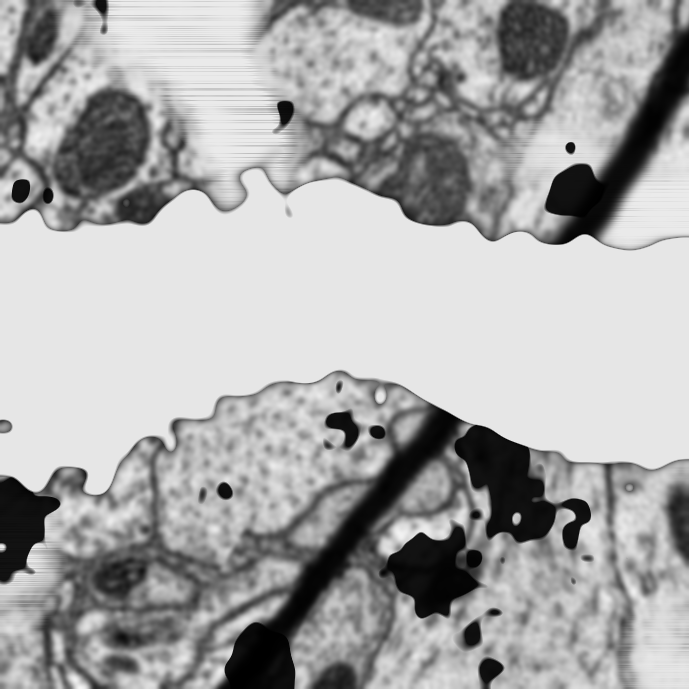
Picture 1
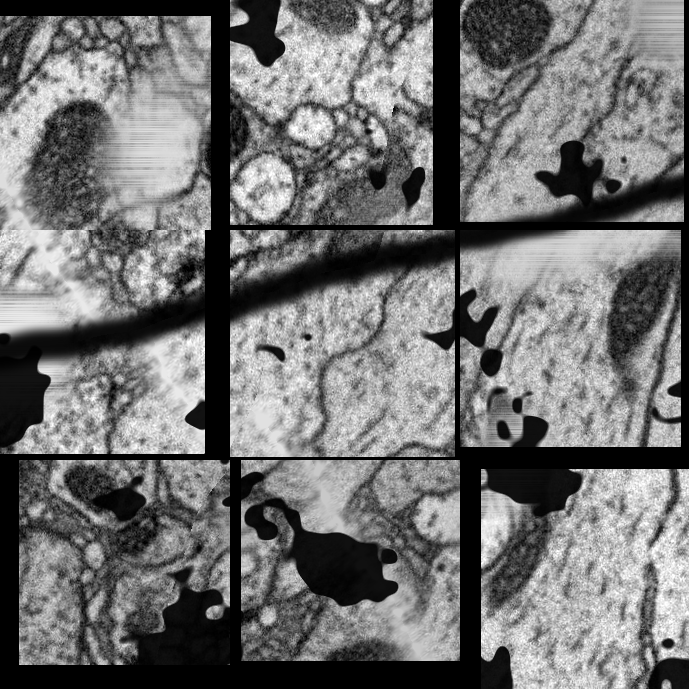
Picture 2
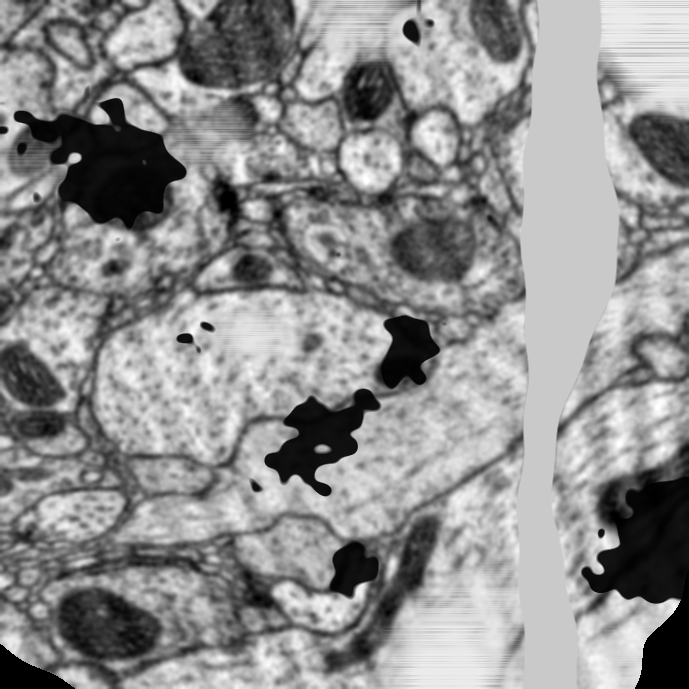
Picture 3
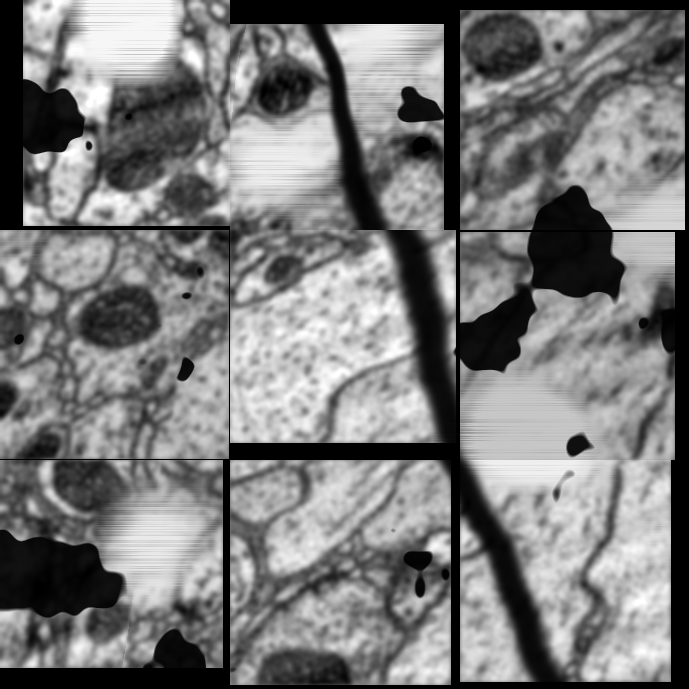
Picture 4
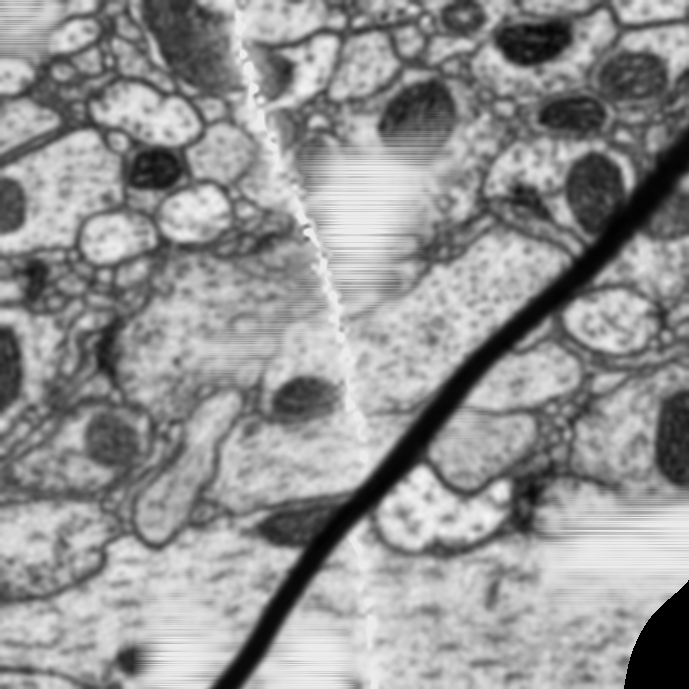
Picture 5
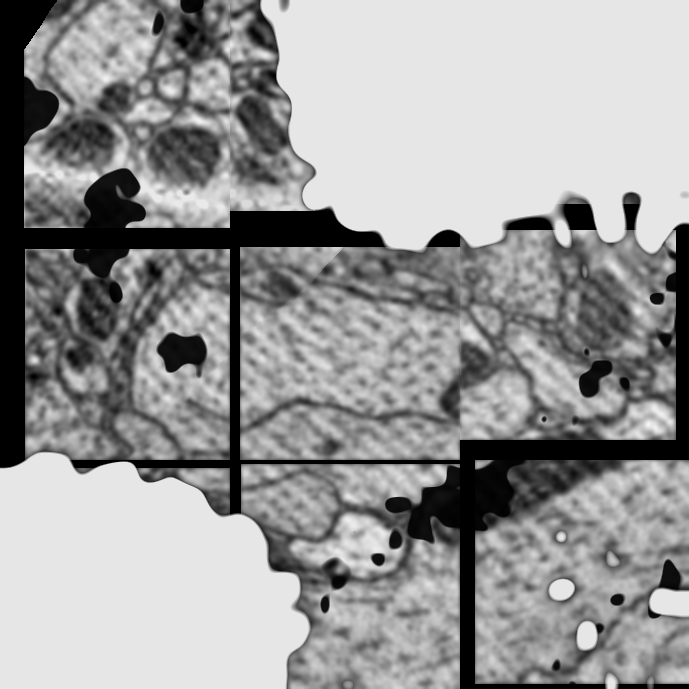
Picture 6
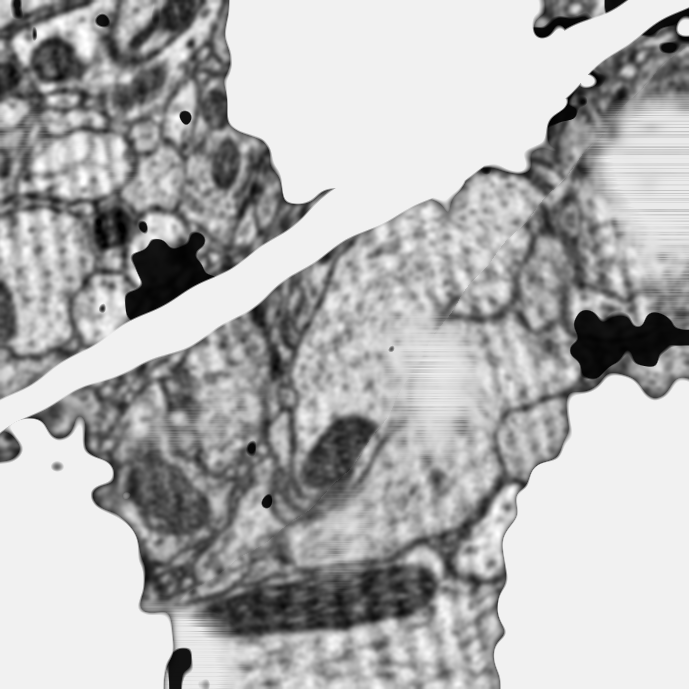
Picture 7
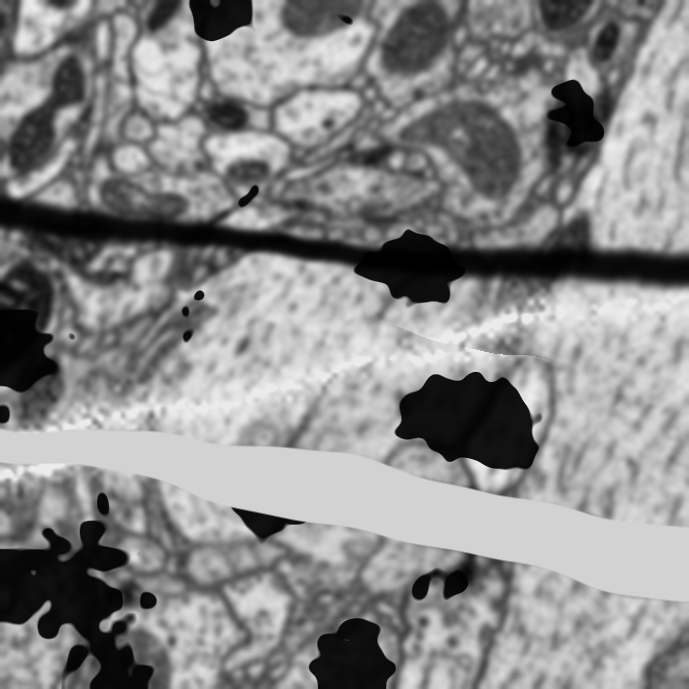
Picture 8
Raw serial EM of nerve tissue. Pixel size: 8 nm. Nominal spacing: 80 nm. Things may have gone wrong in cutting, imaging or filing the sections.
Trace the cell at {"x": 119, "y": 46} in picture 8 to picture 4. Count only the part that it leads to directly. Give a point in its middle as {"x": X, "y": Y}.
{"x": 218, "y": 41}

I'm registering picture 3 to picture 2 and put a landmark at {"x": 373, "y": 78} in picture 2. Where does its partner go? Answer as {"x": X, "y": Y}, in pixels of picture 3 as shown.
{"x": 508, "y": 119}

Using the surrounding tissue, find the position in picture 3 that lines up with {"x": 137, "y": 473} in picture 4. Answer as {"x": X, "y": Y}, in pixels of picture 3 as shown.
{"x": 82, "y": 392}

